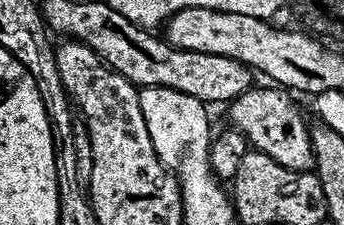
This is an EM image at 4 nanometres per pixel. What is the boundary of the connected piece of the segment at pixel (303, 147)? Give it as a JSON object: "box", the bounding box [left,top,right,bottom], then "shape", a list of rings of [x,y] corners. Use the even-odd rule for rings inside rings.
{"box":[229,88,315,171],"shape":[[[252,88],[237,96],[229,106],[230,125],[243,133],[254,149],[265,152],[265,156],[277,160],[277,164],[294,170],[314,171],[315,153],[311,147],[309,122],[303,119],[298,104],[286,89],[271,89],[275,90]]]}

